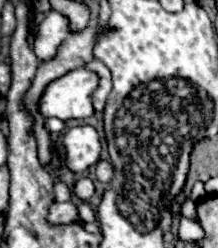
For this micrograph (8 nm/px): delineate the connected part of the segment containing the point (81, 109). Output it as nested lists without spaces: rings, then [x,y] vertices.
[[[74,69],[58,79],[54,79],[42,93],[38,101],[38,111],[44,119],[58,117],[68,119],[86,119],[94,115],[90,95],[98,85],[98,77],[86,69]]]

